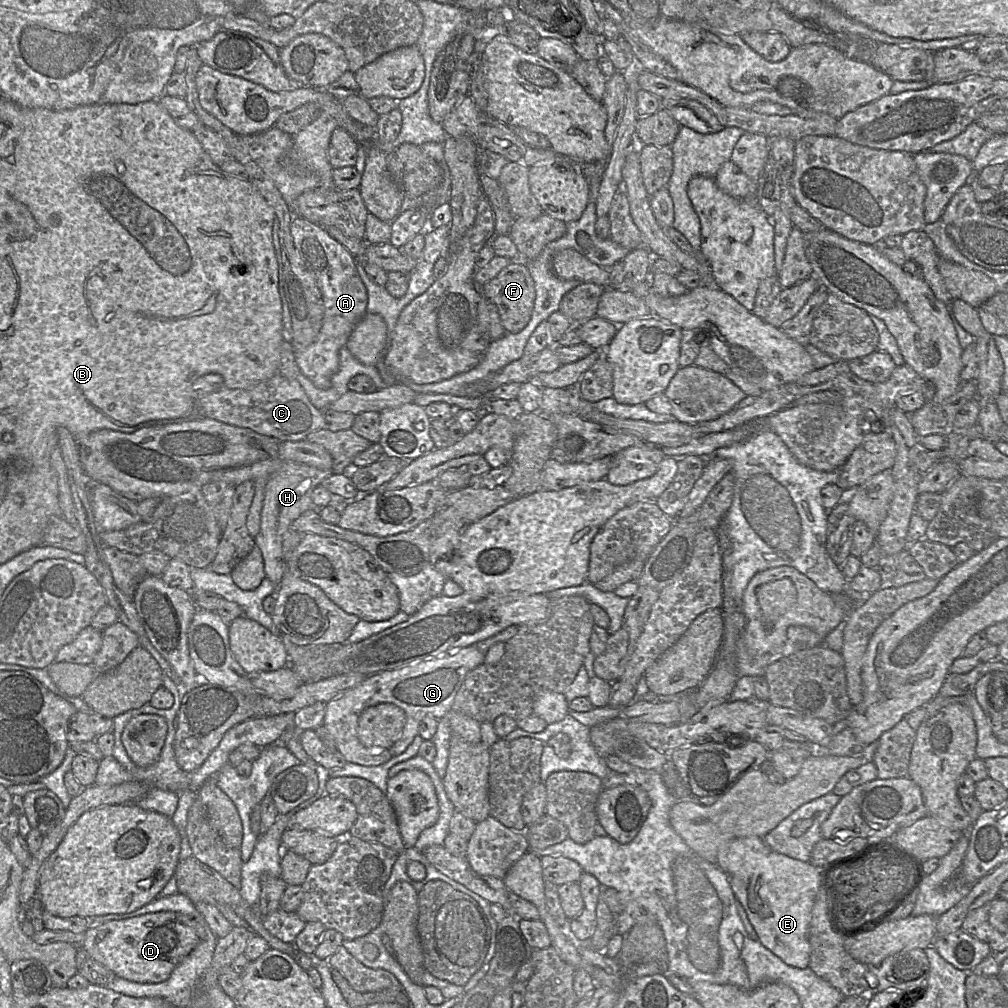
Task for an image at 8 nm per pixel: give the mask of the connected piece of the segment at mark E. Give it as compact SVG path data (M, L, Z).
M757 836L737 838L722 846L716 864L727 874L735 898L742 904L760 943L789 966L804 969L810 962L809 925L819 888L823 885L822 870L771 849Z

